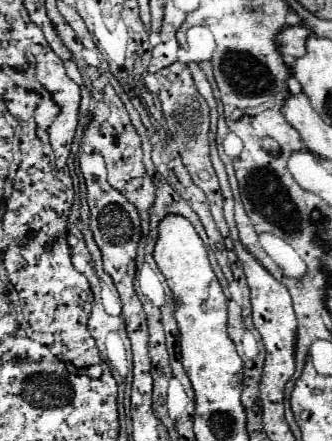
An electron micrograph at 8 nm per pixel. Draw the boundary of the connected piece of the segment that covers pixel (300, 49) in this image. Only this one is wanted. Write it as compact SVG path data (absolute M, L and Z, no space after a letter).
M303 25L283 29L283 31L277 35L279 51L281 51L283 55L303 57L303 55L307 53L307 49L305 49L305 41L307 41L309 33L311 33L311 31L309 31L307 27L303 27Z

